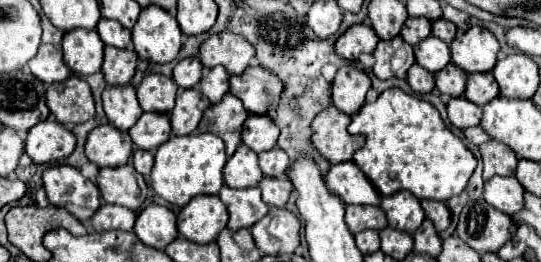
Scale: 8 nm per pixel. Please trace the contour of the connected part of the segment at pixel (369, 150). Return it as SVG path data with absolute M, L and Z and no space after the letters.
M400 88L384 90L376 102L366 102L360 108L360 112L352 118L348 132L366 136L364 146L354 154L354 162L382 196L390 196L398 190L410 190L420 200L430 198L430 200L446 202L448 198L458 196L466 188L476 168L476 156L466 148L466 144L458 136L454 136L446 128L444 120L440 118L440 112L430 102L406 94Z

